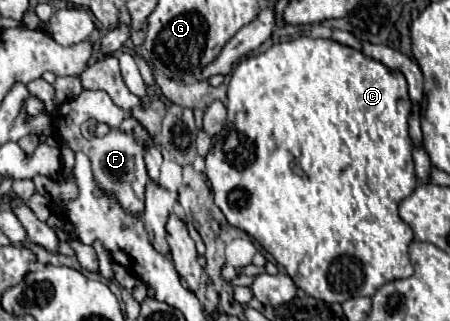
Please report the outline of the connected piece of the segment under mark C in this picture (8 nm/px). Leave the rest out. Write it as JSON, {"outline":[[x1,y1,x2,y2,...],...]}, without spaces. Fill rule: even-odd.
{"outline":[[300,36,290,42,274,44,266,52,242,60,232,72,226,108,228,122,224,130,214,138,214,144,206,154,206,176,214,190,214,202,232,226,238,226,240,230,256,238,264,246,264,250,268,250,276,258,276,262,286,268,288,276,294,278,300,290,324,302,346,302,354,296,372,296,382,284,408,278,412,274,408,246,414,240,414,234,412,228,398,216,400,200,410,196,418,186,418,176,414,172,412,160,412,142,408,136,410,98,402,72,390,70,382,62,372,60,360,50,342,46,336,40]]}

